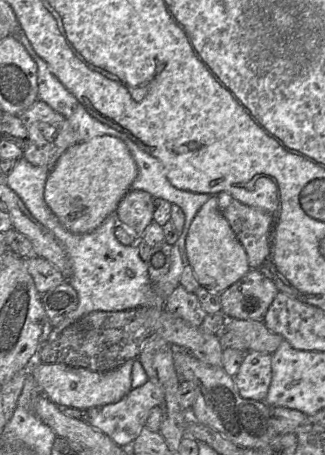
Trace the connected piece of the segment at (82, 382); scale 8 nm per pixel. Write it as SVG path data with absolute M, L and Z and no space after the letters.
M136 359L107 372L93 372L65 364L33 363L30 373L39 391L60 408L75 408L88 411L92 408L120 401L131 390L131 370Z

